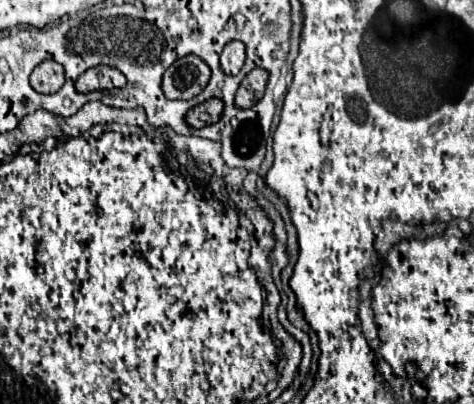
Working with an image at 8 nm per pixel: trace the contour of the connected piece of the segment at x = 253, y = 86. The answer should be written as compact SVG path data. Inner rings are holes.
M261 68L251 70L243 78L243 82L239 84L239 90L235 94L235 106L237 108L251 108L251 106L255 106L263 98L267 78L269 78L269 74L265 70L261 70Z

